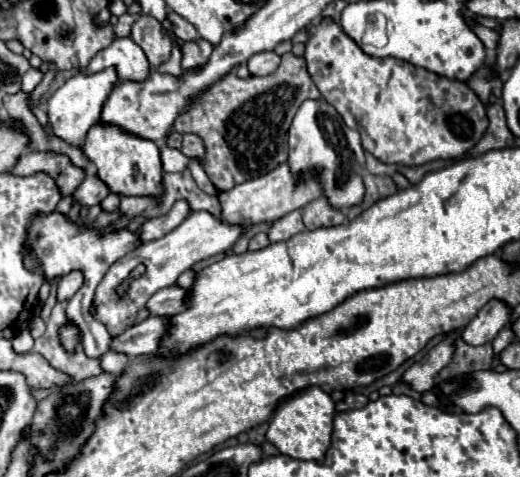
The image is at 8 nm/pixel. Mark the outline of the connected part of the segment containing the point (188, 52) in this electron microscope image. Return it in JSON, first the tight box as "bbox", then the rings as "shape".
{"bbox":[182,39,214,73],"shape":[[[204,39],[182,43],[182,69],[186,73],[202,69],[208,63],[208,59],[210,59],[212,49],[214,47],[208,41],[204,41]]]}

